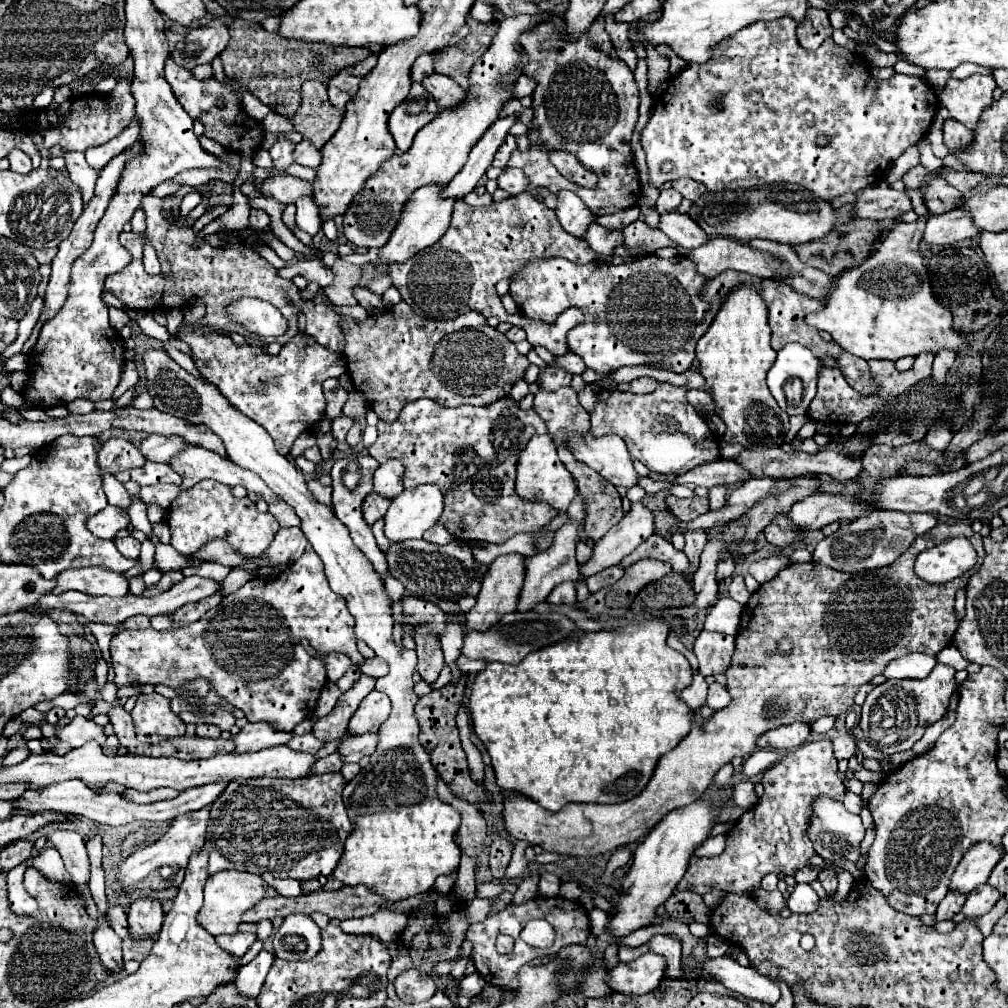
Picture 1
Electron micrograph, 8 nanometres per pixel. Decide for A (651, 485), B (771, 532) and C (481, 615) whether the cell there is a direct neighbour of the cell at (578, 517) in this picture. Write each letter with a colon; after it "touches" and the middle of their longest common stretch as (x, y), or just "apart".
A: apart
B: apart
C: touches (523, 583)

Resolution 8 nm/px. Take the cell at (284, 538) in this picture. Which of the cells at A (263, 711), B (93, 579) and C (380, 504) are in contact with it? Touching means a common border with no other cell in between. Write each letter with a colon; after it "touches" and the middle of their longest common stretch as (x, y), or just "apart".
A: touches (299, 557)
B: apart
C: apart

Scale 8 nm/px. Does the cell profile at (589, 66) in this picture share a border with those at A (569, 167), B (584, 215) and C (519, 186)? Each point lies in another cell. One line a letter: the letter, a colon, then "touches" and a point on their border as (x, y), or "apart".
A: touches (579, 162)
B: touches (579, 198)
C: touches (523, 172)

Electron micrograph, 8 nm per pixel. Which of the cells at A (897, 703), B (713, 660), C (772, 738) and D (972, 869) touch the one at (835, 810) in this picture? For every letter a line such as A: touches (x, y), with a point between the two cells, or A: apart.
A: apart
B: apart
C: apart
D: apart

